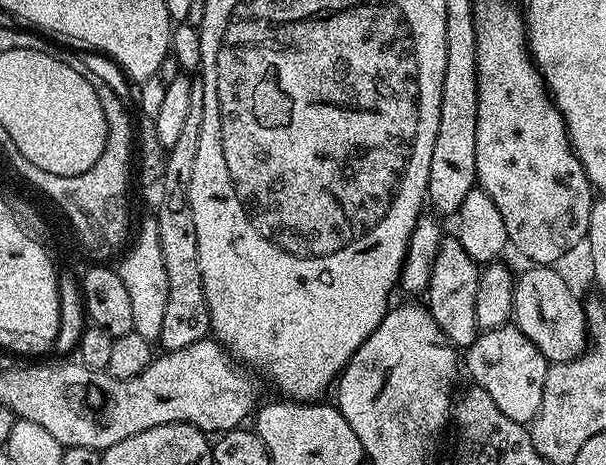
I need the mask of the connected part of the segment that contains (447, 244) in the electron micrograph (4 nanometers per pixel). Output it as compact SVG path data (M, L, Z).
M457 237L443 238L436 261L432 263L430 284L425 289L424 299L427 299L425 302L444 337L448 337L448 341L458 349L472 346L480 334L476 325L476 285L479 274L479 264L468 257L468 253L464 253L464 245L460 245Z

